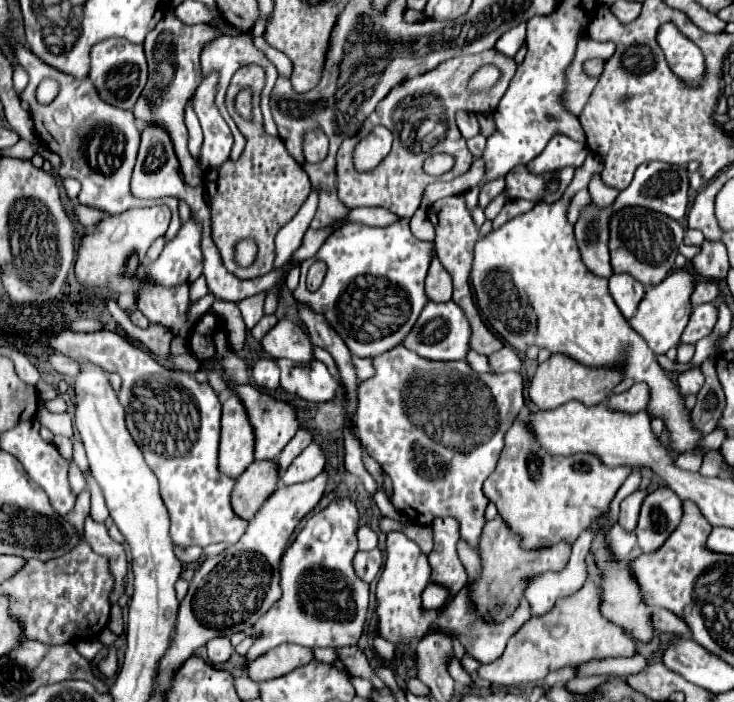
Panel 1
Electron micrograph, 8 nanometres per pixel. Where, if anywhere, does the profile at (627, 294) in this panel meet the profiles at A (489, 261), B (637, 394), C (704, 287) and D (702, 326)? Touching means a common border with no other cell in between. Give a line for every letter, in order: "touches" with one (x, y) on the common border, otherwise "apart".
A: touches (615, 302)
B: apart
C: apart
D: apart

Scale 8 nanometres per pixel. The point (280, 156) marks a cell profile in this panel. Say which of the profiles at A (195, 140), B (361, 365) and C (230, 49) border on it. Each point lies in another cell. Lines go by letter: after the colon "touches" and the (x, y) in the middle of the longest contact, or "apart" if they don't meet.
A: apart
B: apart
C: touches (242, 149)

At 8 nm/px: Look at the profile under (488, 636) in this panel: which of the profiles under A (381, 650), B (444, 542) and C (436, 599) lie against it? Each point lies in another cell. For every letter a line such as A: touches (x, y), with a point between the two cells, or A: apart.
A: touches (386, 640)
B: touches (430, 566)
C: touches (422, 599)

